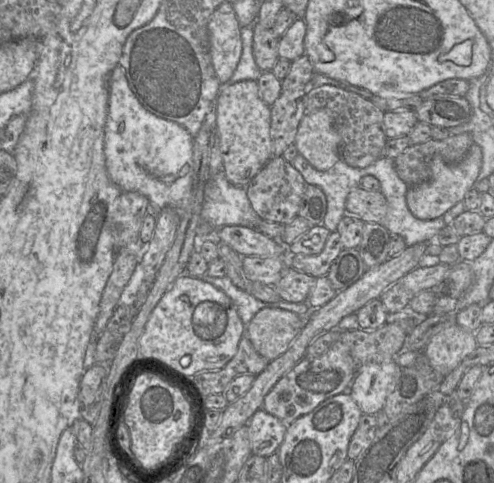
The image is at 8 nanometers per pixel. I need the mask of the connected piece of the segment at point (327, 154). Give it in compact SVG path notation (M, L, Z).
M320 108L301 119L294 145L315 169L326 171L340 159L340 136L331 111Z

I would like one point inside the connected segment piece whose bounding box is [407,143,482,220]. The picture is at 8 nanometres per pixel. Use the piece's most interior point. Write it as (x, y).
(449, 183)

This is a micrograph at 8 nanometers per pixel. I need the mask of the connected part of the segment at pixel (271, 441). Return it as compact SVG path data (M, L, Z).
M263 408L257 410L247 423L252 454L268 457L277 452L284 440L287 426Z

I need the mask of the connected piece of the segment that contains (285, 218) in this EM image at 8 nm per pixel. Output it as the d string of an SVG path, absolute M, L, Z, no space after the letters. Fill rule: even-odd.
M282 156L272 157L246 186L247 197L254 211L263 220L287 224L300 209L306 182L301 173Z

